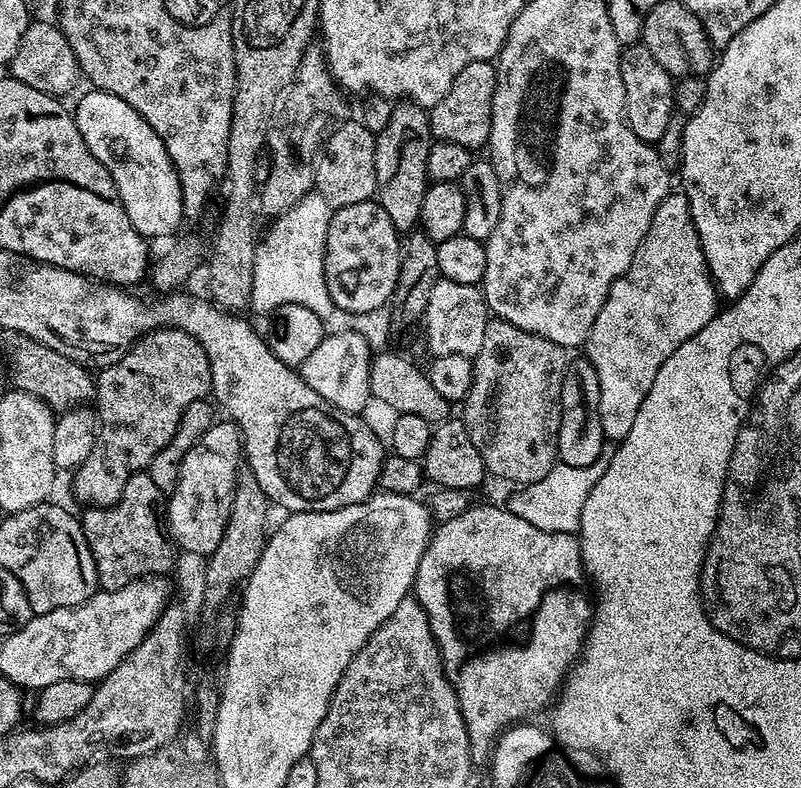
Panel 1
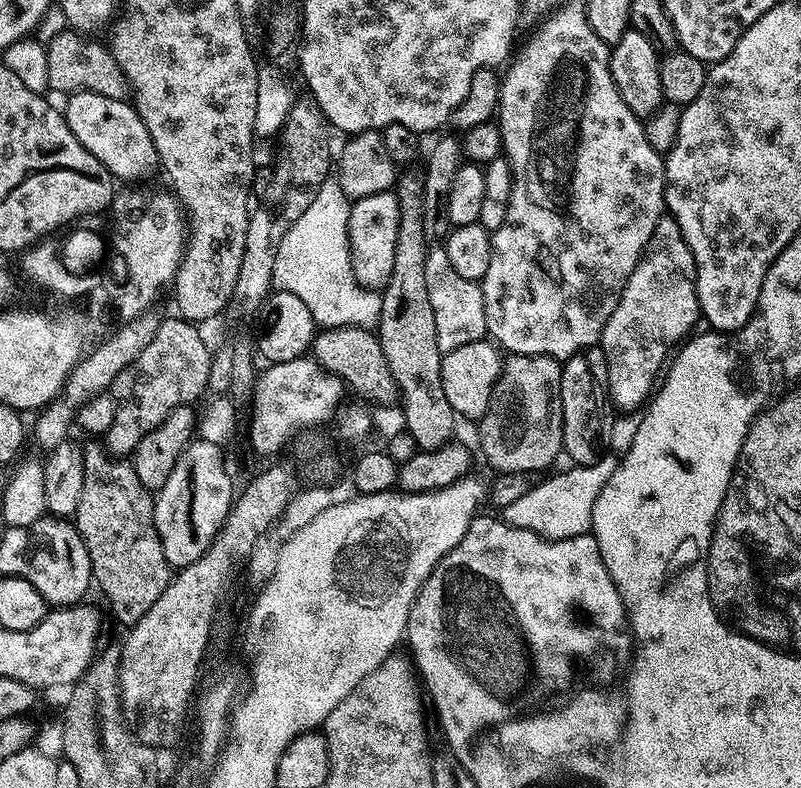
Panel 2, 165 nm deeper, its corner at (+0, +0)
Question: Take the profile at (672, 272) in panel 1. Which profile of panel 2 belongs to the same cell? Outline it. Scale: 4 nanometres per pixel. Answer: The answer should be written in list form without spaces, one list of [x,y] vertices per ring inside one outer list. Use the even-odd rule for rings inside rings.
[[[665,214],[658,226],[654,226],[654,234],[650,234],[650,242],[600,335],[598,346],[606,354],[608,389],[617,409],[639,409],[653,395],[670,353],[700,319],[694,254],[690,254],[690,246],[686,238],[682,238],[676,219]]]

